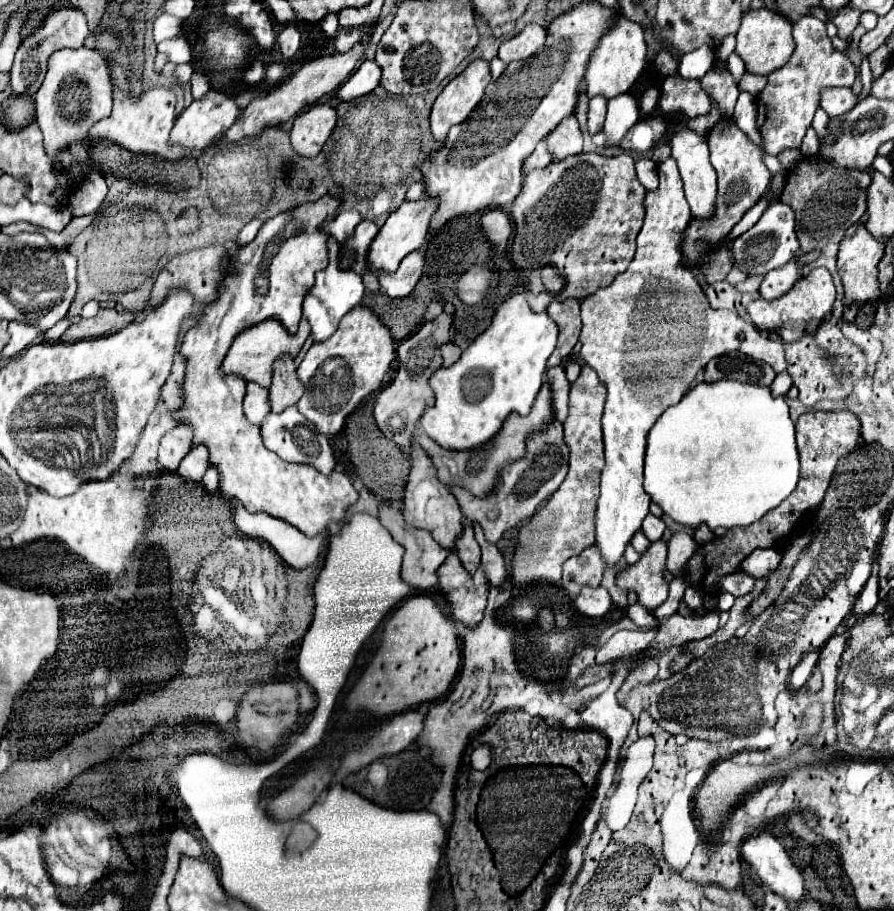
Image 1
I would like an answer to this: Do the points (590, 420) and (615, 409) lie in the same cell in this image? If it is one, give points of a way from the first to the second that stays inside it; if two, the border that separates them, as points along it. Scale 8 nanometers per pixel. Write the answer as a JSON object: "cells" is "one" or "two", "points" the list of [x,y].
{"cells":"two","points":[[582,364],[588,365],[592,370],[595,370],[598,378],[607,388],[607,398],[601,419],[605,466],[601,473],[598,500]]}

